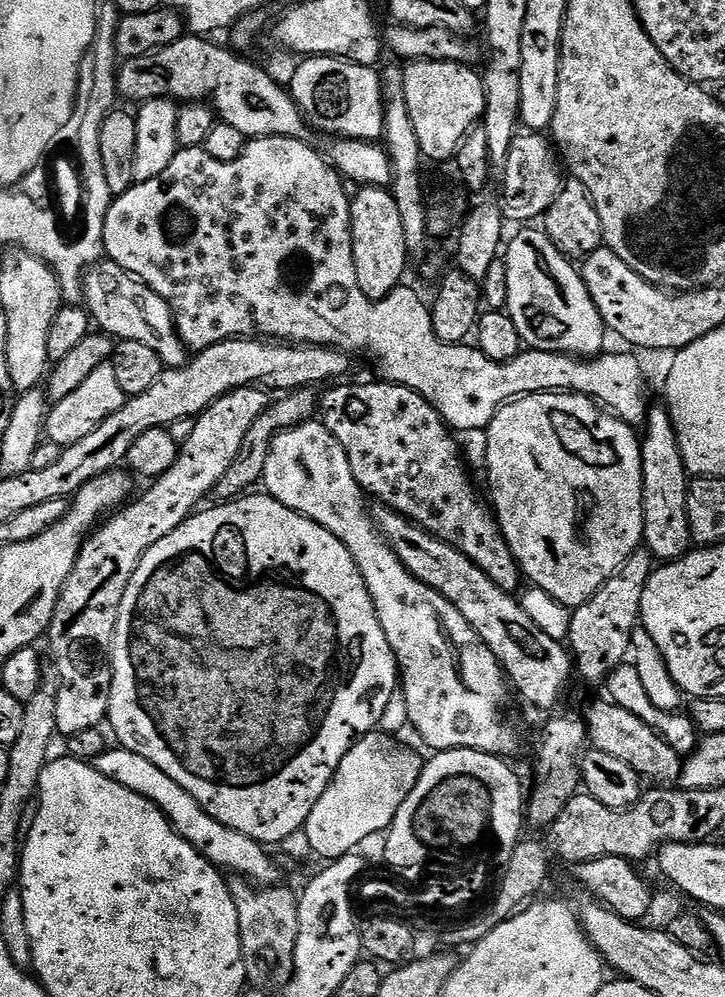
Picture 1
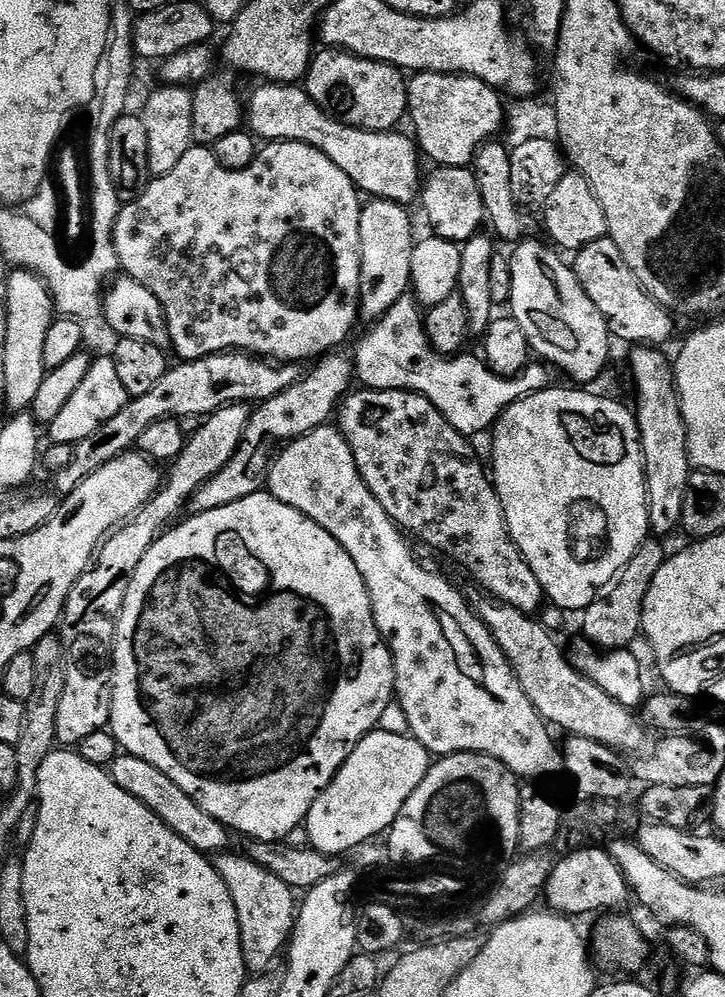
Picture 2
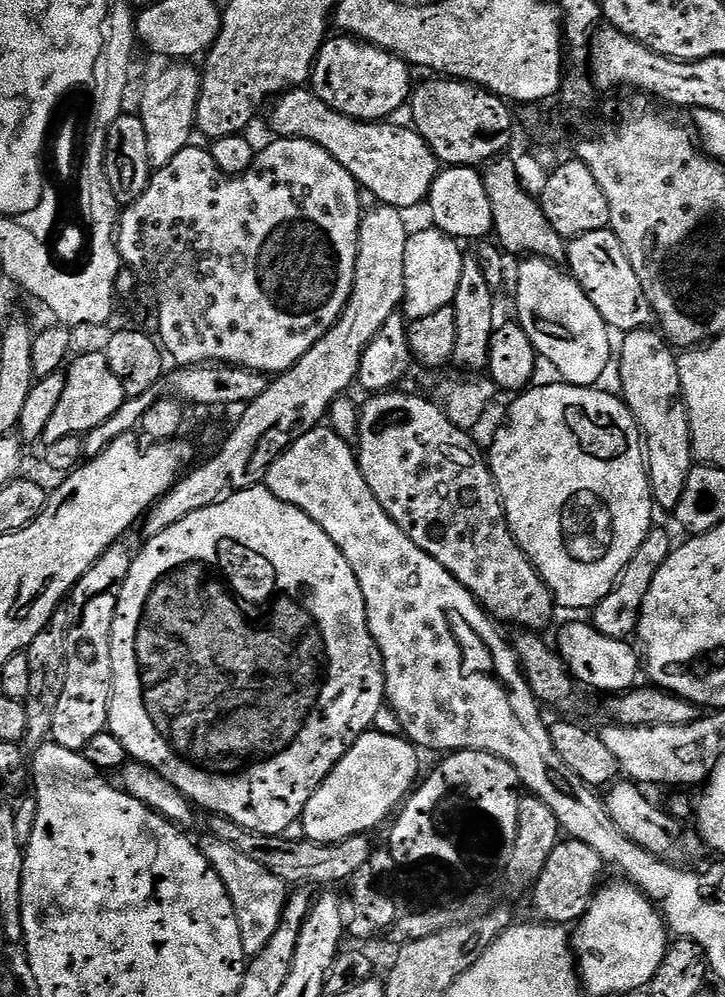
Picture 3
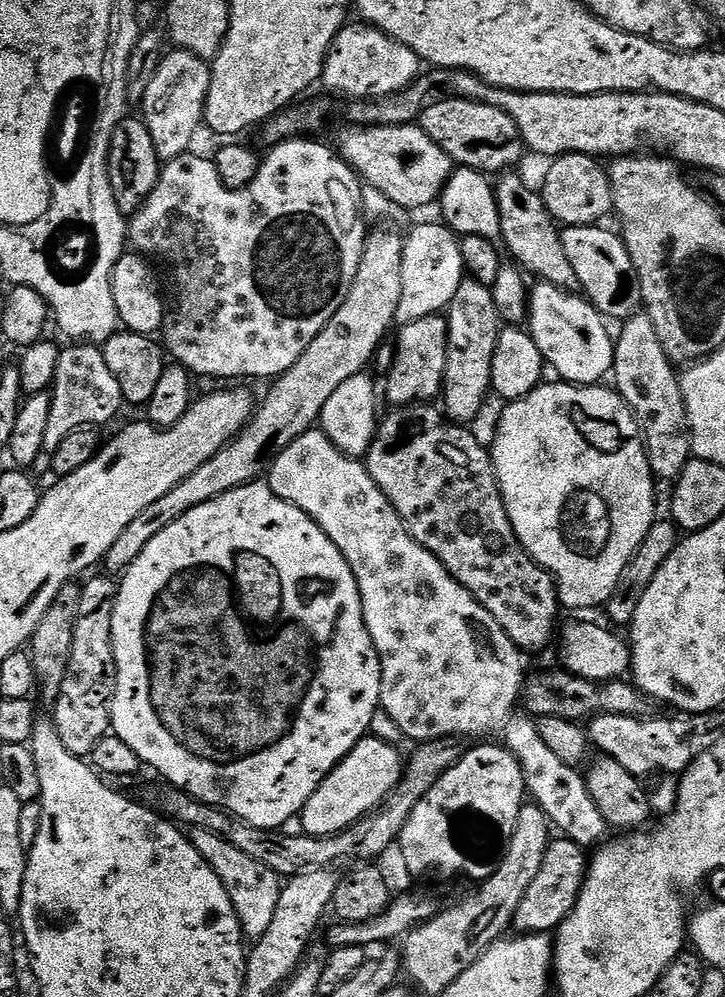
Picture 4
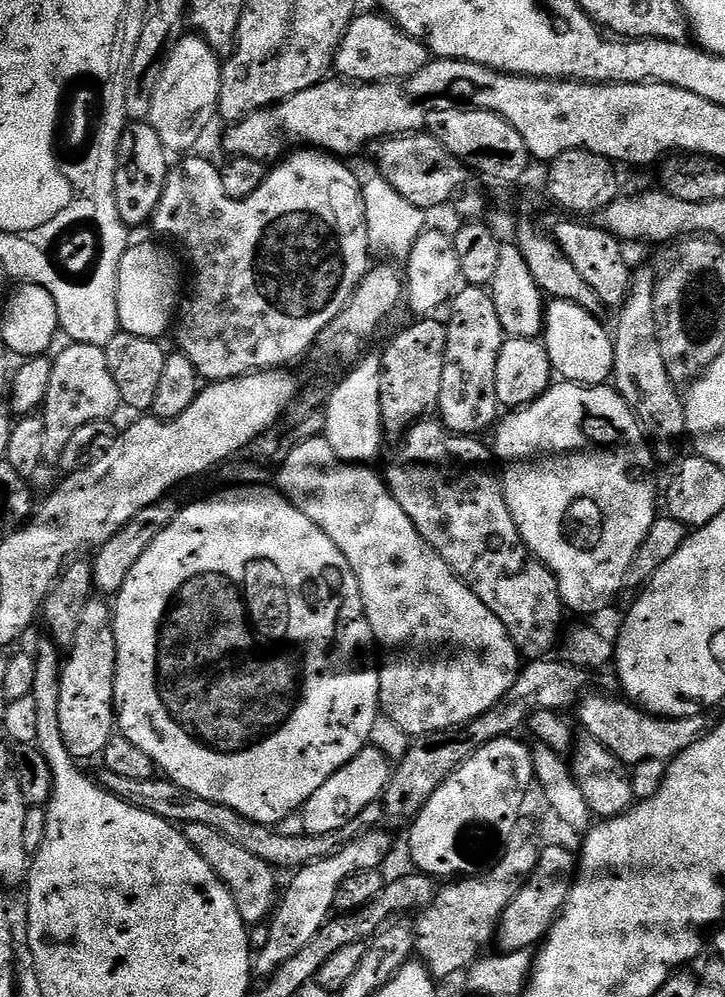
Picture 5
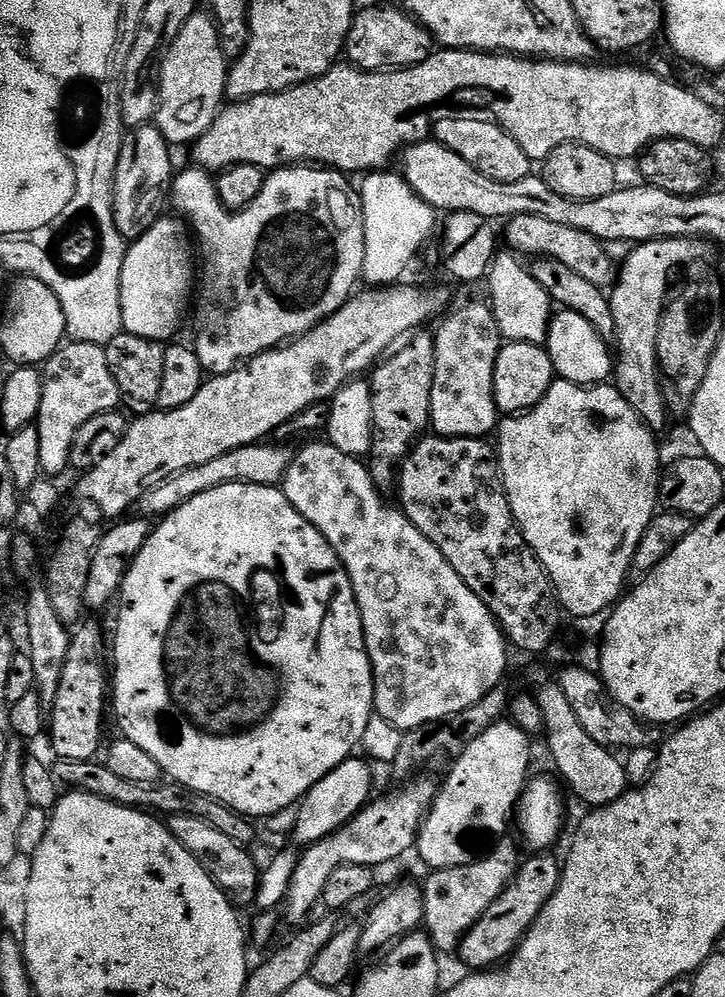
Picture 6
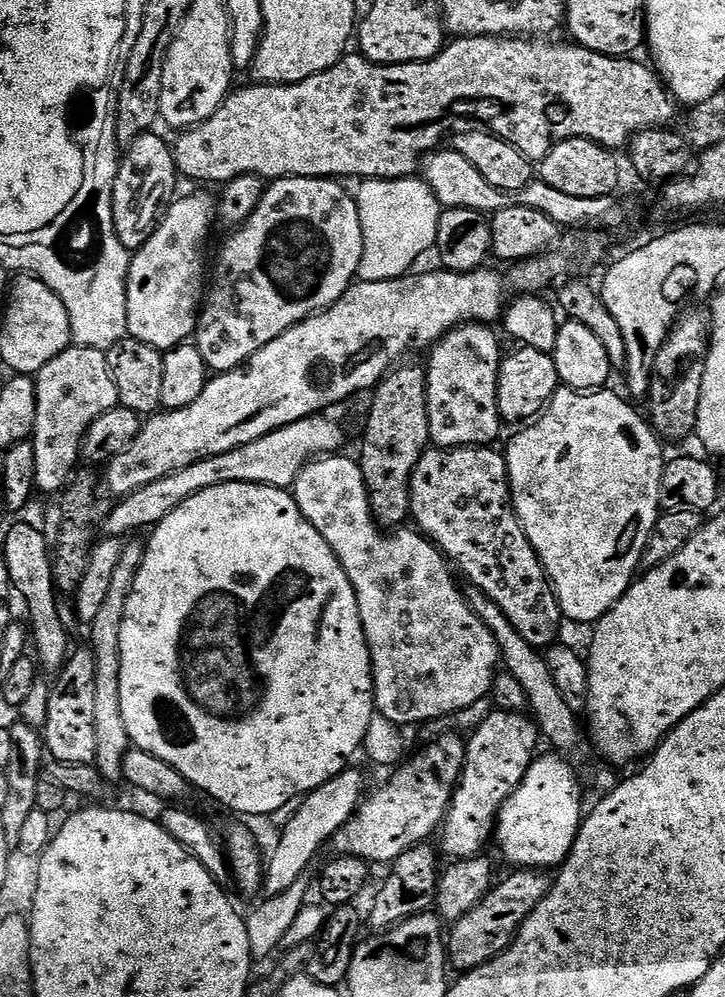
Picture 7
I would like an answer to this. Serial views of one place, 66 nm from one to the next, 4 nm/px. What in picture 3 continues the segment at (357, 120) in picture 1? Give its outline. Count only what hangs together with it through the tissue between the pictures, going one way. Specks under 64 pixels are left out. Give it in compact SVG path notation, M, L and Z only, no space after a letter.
M343 34L334 36L325 39L312 68L310 87L316 97L352 120L384 122L395 117L392 115L409 103L414 87L413 69L402 57L376 48L365 40Z

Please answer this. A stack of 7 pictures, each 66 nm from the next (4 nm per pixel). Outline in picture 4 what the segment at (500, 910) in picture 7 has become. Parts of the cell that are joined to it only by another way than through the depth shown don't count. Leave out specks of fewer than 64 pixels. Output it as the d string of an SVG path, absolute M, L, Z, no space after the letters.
M553 839L546 850L546 858L542 858L538 875L535 876L534 882L530 882L522 902L518 902L518 910L512 919L515 931L530 936L555 933L560 923L574 910L576 899L584 885L588 861L585 849L573 840Z

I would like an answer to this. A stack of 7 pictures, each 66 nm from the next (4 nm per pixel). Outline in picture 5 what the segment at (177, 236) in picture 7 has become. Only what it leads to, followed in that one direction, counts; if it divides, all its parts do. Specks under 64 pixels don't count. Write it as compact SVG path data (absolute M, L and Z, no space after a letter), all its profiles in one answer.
M150 242L129 245L119 263L116 297L120 328L123 331L139 337L161 339L162 334L171 329L174 311L180 300L178 270L173 256Z

